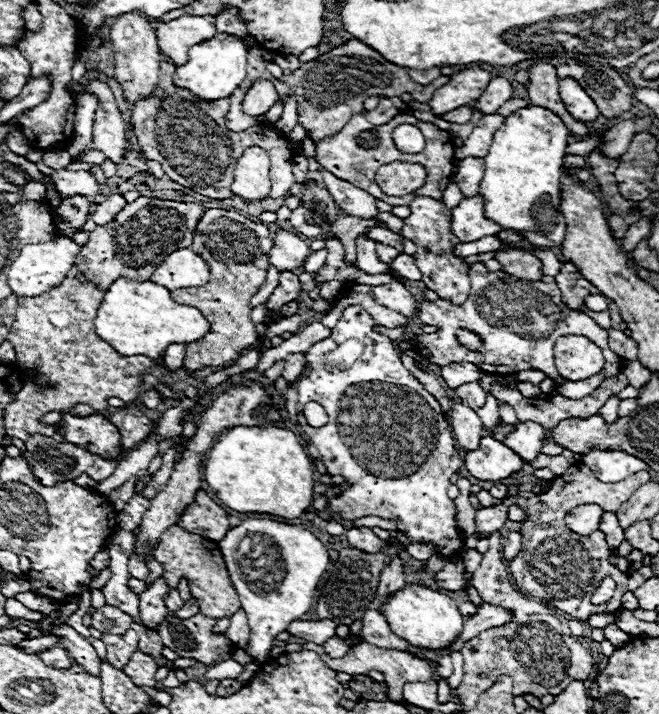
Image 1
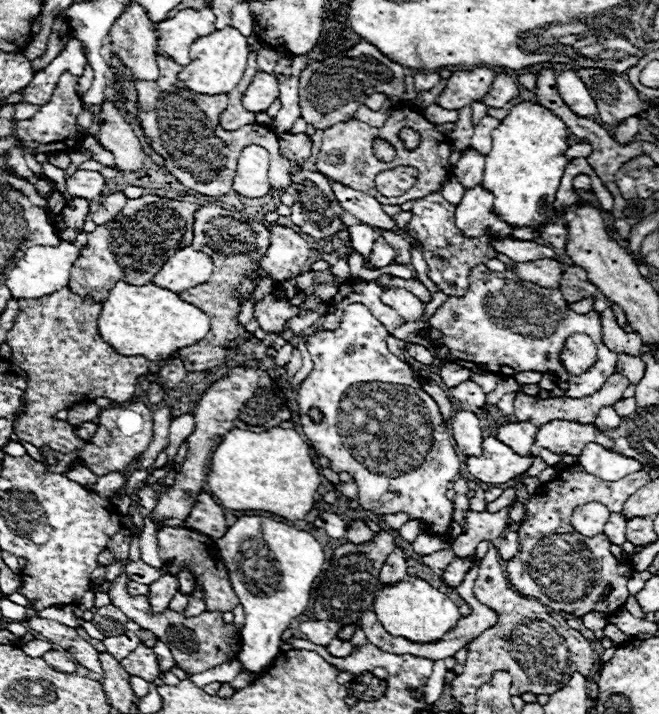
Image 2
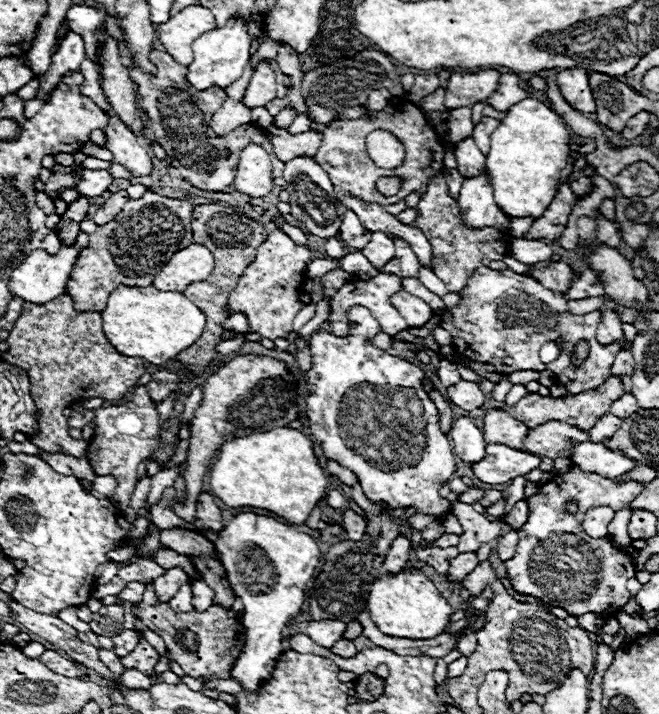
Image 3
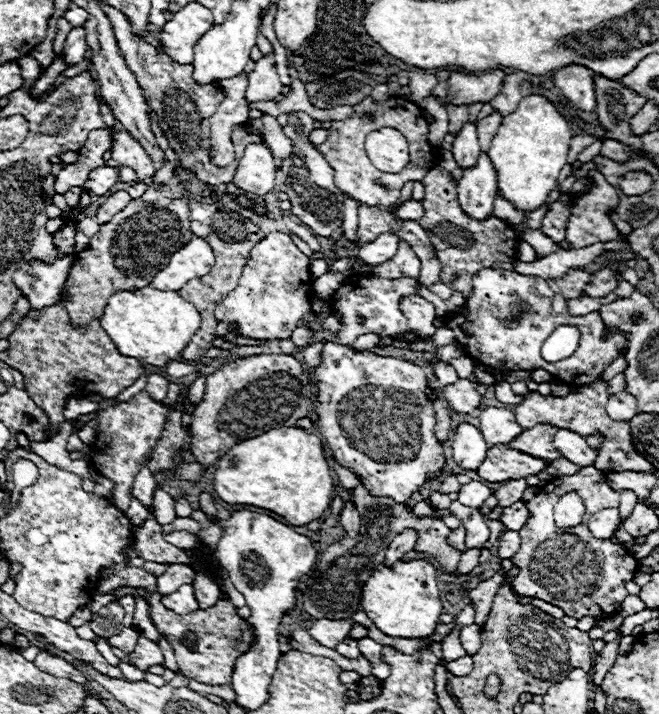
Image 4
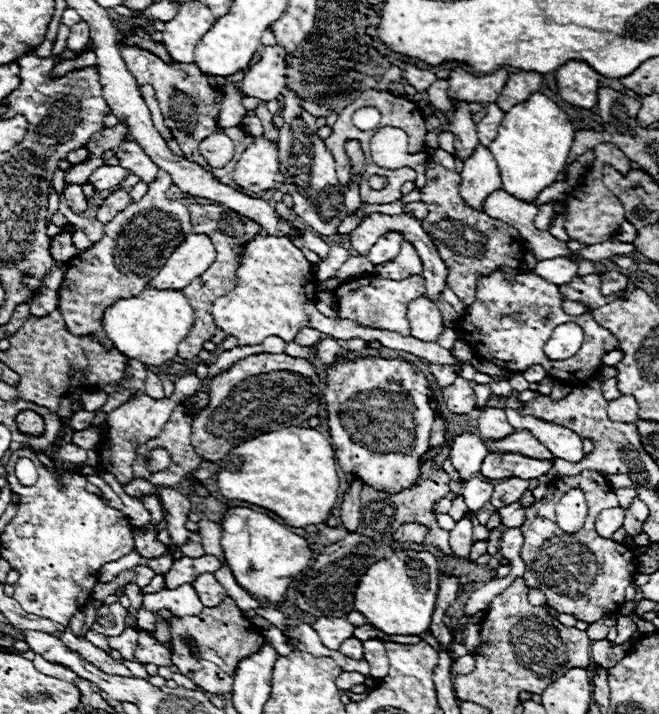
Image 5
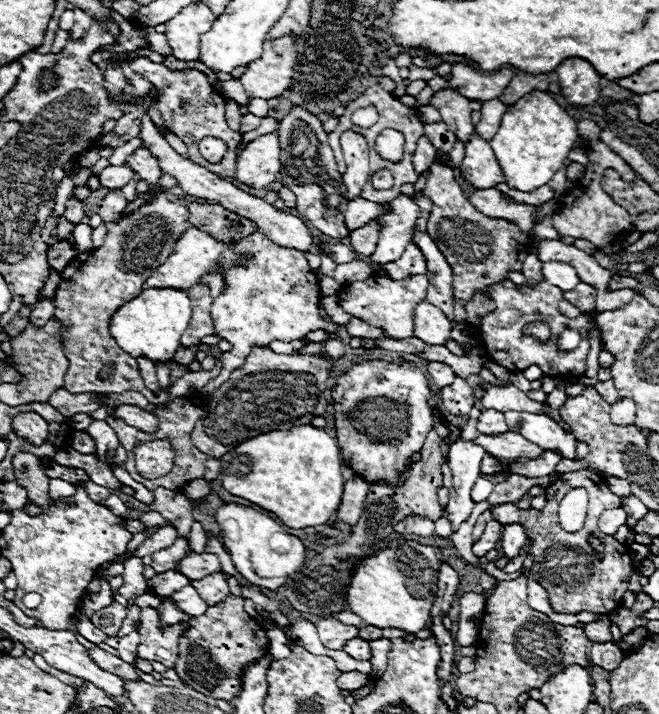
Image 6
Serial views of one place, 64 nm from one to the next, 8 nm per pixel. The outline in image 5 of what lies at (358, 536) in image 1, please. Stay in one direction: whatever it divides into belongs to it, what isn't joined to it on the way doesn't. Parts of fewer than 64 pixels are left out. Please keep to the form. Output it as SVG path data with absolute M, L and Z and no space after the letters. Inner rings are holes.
M356 480L342 498L340 504L340 522L344 524L344 528L348 532L354 532L358 528L358 520L360 520L360 490L362 490L362 482Z

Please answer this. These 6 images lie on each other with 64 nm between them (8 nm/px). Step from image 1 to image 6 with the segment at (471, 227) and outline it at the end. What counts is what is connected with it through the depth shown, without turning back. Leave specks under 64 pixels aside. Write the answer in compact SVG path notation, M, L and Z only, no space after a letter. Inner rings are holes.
M478 134L466 146L462 174L464 174L464 180L478 190L488 190L504 182L502 170L498 166L498 160L490 144L484 142Z

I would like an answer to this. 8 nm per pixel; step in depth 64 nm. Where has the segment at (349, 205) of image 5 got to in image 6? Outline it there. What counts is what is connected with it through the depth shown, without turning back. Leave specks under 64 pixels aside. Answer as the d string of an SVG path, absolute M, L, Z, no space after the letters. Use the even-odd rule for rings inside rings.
M344 132L342 138L342 152L346 160L346 174L344 184L348 186L348 200L354 200L362 194L364 184L368 182L368 144L356 132Z

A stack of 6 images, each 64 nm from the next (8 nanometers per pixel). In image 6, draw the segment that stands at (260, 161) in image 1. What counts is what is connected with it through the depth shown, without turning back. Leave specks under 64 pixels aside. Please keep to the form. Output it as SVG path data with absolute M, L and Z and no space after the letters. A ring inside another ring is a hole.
M276 134L252 140L236 164L236 180L250 188L266 188L280 172L280 142Z

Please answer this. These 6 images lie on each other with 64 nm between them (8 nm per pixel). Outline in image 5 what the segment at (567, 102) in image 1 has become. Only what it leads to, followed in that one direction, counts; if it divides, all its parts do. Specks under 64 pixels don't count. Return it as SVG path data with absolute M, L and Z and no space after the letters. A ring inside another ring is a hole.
M572 60L560 66L556 72L556 88L558 94L580 108L594 108L598 102L598 84L604 76L594 72L586 62Z

